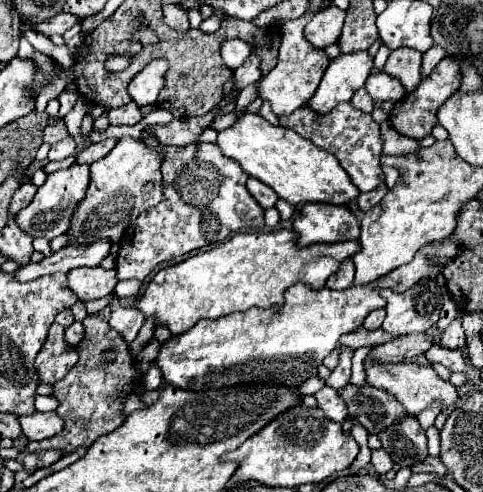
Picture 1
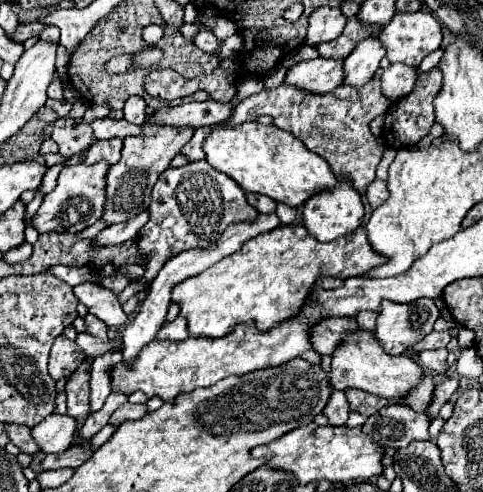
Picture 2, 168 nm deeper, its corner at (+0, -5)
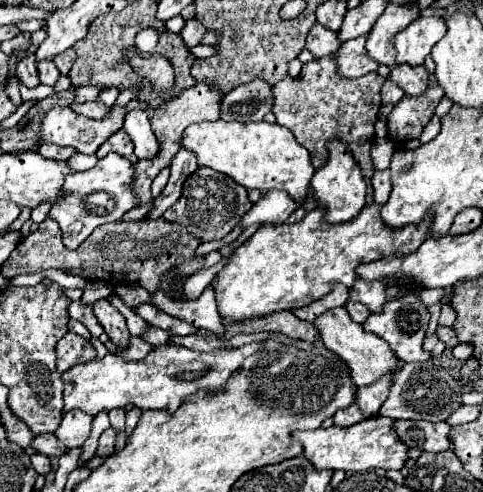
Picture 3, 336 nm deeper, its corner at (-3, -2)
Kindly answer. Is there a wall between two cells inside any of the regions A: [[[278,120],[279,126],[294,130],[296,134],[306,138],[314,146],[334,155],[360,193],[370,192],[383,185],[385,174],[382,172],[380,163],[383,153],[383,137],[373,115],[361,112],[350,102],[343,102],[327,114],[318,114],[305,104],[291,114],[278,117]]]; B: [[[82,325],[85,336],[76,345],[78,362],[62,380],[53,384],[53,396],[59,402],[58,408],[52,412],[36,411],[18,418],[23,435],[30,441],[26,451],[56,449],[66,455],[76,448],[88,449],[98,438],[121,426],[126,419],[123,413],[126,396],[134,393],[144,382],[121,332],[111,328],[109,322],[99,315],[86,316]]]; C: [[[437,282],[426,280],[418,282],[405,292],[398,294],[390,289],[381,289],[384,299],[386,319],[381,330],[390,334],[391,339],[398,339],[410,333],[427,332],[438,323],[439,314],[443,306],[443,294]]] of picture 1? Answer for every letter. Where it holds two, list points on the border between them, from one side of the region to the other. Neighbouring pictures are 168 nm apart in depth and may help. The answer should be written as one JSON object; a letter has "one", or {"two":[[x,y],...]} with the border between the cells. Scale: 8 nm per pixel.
{"A":"one","B":{"two":[[54,411],[63,419],[64,424],[60,431],[45,440],[30,441]]},"C":"one"}

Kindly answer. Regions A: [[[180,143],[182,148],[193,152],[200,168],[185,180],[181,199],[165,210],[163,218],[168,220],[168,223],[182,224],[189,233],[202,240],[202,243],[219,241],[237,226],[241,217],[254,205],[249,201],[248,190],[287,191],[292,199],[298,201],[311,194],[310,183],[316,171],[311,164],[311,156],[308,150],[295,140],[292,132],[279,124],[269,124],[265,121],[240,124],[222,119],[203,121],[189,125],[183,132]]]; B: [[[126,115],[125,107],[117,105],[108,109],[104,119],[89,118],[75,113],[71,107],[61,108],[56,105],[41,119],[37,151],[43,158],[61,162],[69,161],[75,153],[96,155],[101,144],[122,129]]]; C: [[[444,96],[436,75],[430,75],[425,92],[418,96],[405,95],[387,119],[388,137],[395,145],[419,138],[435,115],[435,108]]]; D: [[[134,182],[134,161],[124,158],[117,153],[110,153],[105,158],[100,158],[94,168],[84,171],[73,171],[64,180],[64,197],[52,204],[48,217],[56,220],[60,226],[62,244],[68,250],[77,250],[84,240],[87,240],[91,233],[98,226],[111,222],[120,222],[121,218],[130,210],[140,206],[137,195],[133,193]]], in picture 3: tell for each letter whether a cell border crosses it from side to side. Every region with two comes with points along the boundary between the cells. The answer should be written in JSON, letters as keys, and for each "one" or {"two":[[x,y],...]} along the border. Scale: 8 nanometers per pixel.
{"A":{"two":[[200,167],[210,167],[227,175],[247,191]]},"B":{"two":[[39,146],[42,143],[54,143],[71,146],[77,152]]},"C":"one","D":"one"}

